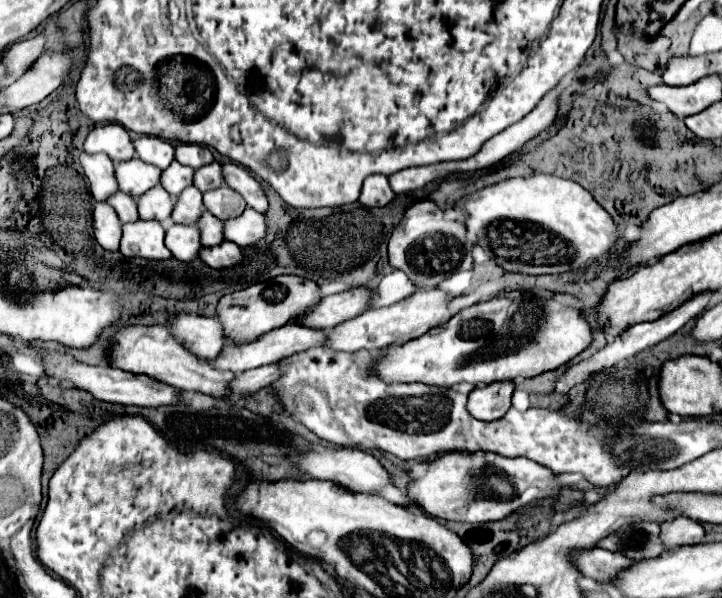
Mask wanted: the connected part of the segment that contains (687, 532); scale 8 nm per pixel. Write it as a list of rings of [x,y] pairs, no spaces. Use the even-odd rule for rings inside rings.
[[[678,516],[672,522],[660,524],[660,540],[666,548],[678,548],[686,544],[700,544],[704,538],[704,528],[696,520],[688,520],[686,516]]]

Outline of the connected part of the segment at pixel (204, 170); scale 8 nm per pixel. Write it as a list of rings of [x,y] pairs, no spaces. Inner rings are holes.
[[[212,162],[212,164],[206,164],[206,166],[198,168],[198,170],[194,172],[194,186],[196,186],[200,192],[208,192],[208,190],[214,190],[214,188],[222,186],[220,164],[218,164],[218,162]]]

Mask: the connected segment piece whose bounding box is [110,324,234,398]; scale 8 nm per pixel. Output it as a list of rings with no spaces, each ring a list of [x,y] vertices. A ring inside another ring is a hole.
[[[130,324],[122,326],[114,334],[114,342],[110,346],[110,366],[120,368],[130,374],[144,374],[158,382],[170,384],[176,390],[198,390],[216,398],[230,396],[228,382],[234,378],[232,372],[218,372],[212,368],[206,360],[198,358],[196,354],[188,352],[170,332],[166,326],[154,324],[154,326],[142,326],[142,324]]]

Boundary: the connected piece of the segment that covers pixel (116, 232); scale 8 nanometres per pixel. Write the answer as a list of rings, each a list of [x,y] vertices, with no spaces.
[[[96,202],[92,218],[94,218],[94,236],[98,244],[104,250],[118,250],[122,238],[122,224],[116,212],[112,212],[112,208],[108,208],[106,202]]]

